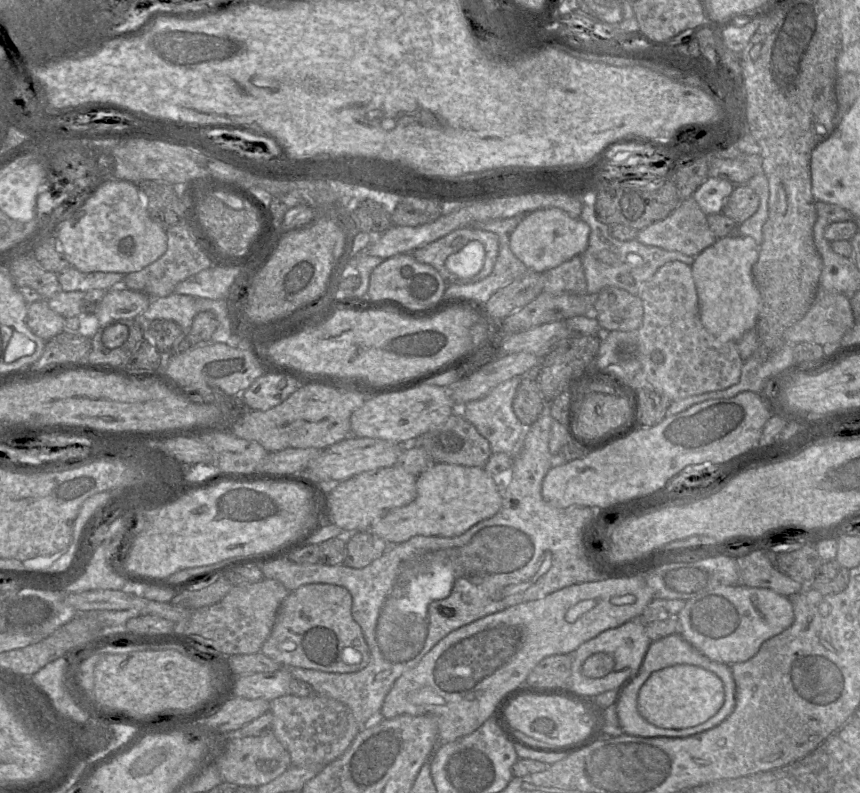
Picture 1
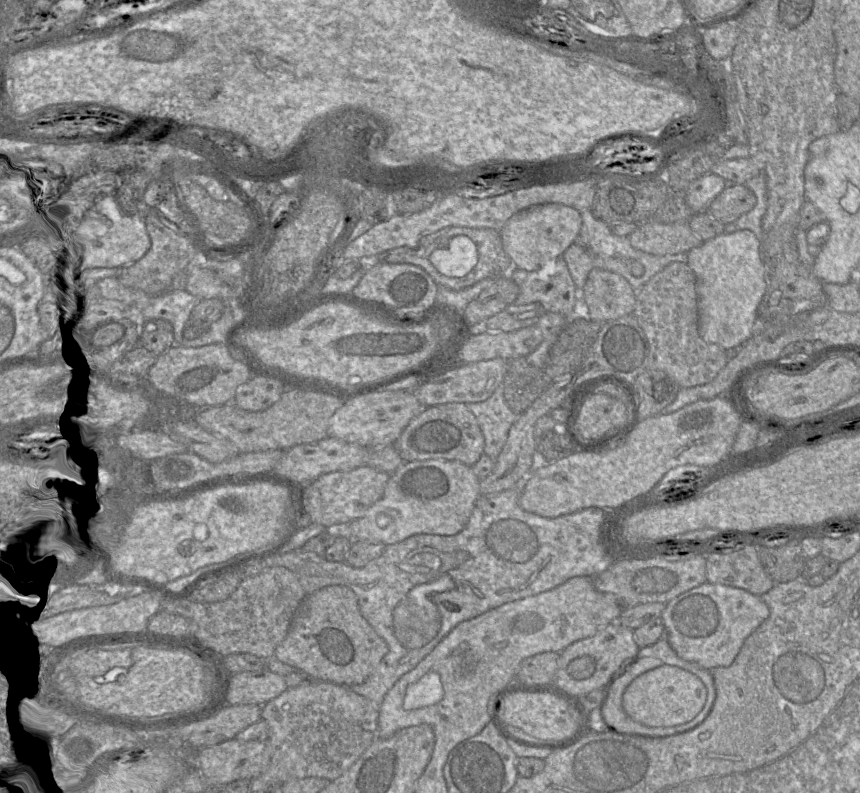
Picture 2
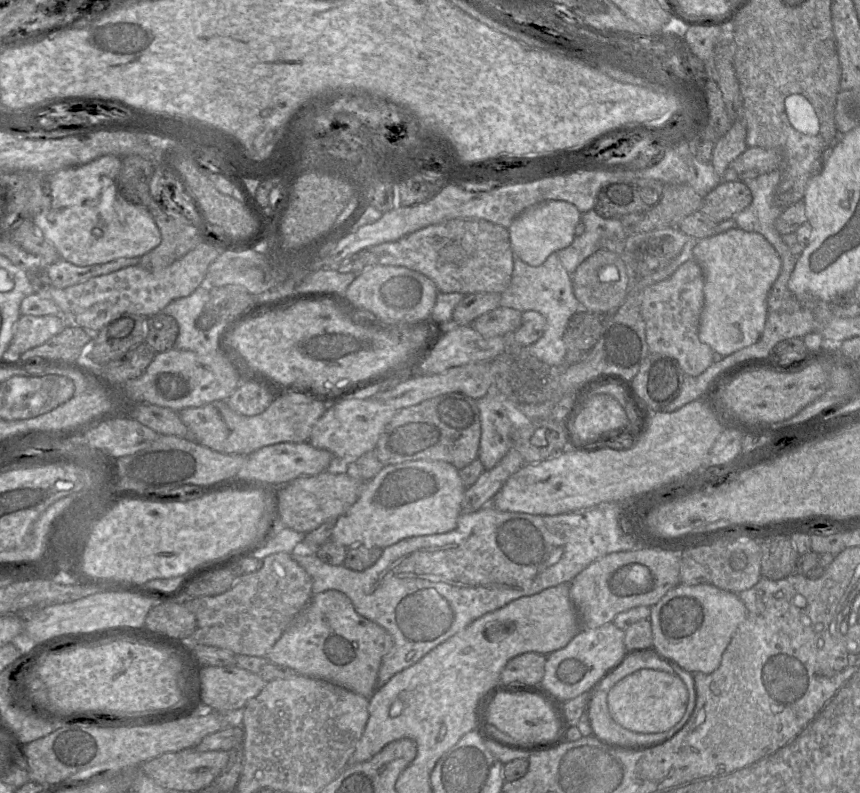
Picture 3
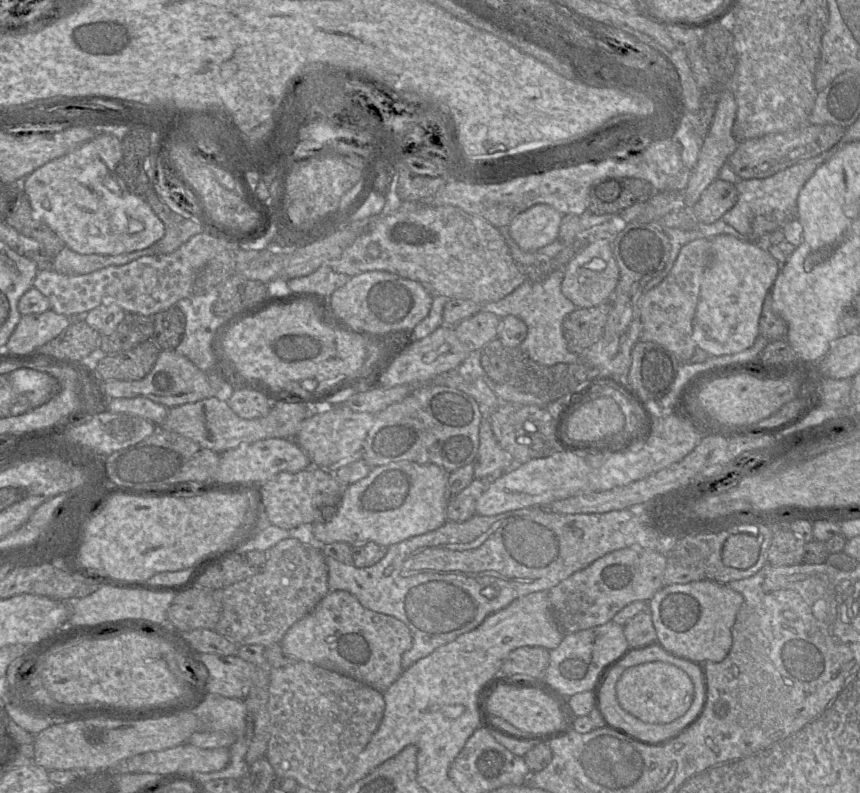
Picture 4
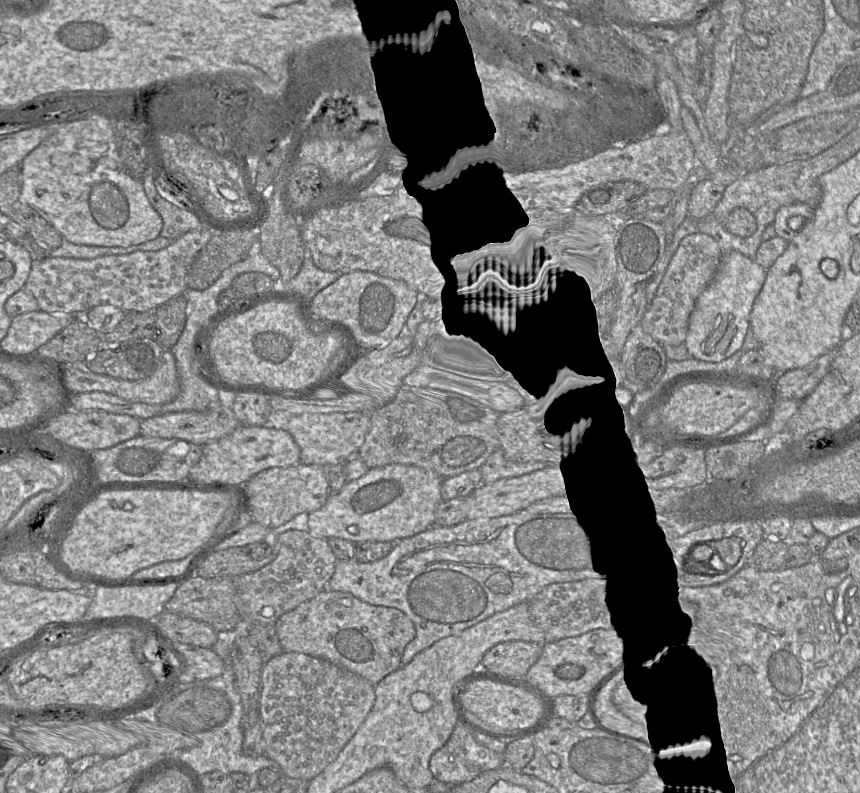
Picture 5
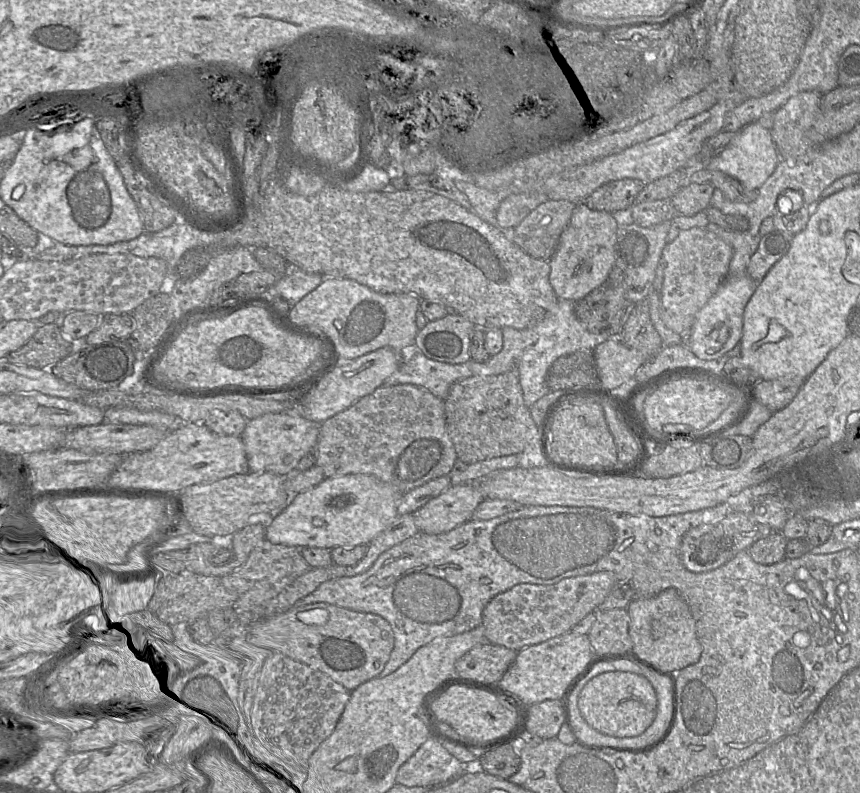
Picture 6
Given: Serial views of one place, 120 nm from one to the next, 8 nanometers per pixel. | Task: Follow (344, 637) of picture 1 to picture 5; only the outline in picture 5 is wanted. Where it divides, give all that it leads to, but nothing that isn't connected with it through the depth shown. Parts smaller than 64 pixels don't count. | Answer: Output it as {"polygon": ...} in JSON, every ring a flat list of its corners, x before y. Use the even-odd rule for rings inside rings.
{"polygon":[[329,590,281,615,274,628,283,652,324,659,373,685,402,665,403,651,416,634,413,623,400,610,370,605,351,593]]}

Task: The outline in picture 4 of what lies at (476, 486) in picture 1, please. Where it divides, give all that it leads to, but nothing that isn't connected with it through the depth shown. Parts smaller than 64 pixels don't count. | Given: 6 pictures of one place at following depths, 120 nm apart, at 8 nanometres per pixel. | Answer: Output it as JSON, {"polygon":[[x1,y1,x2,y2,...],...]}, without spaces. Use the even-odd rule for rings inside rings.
{"polygon":[[411,461,372,467,367,476,345,487,336,511,327,521,314,523,313,534,324,544,344,542,354,547,375,542,389,547,435,530,447,521,448,474,436,464]]}

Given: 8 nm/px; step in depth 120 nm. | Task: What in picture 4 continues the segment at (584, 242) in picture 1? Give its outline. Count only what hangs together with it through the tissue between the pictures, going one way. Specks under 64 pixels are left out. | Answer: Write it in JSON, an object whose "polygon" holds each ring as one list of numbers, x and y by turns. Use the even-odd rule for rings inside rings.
{"polygon":[[537,204,516,216,507,227,508,235,528,252,558,239,563,214,546,204]]}

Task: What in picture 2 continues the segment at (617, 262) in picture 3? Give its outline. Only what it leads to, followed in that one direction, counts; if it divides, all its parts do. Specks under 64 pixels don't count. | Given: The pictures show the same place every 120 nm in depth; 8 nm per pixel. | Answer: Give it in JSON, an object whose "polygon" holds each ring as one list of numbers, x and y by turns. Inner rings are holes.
{"polygon":[[593,268,582,292,593,321,606,323,634,312,637,291,617,273]]}

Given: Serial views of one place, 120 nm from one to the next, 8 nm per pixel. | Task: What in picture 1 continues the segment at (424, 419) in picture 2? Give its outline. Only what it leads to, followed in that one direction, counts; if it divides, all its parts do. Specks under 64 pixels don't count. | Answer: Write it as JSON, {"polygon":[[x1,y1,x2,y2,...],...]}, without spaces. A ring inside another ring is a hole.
{"polygon":[[453,413,433,430,416,439,435,463,484,467,493,454,489,442,464,417]]}

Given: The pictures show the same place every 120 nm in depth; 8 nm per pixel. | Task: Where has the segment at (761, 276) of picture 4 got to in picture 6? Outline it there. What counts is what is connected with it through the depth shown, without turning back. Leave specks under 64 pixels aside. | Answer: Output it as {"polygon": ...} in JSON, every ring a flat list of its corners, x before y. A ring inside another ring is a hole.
{"polygon":[[746,273,739,276,728,276,721,283,716,293,697,313,690,330,686,334,681,334,681,336,686,336,686,345,695,356,702,360,714,360,723,356,740,342,743,329,743,312,756,287,757,282,751,279]]}

